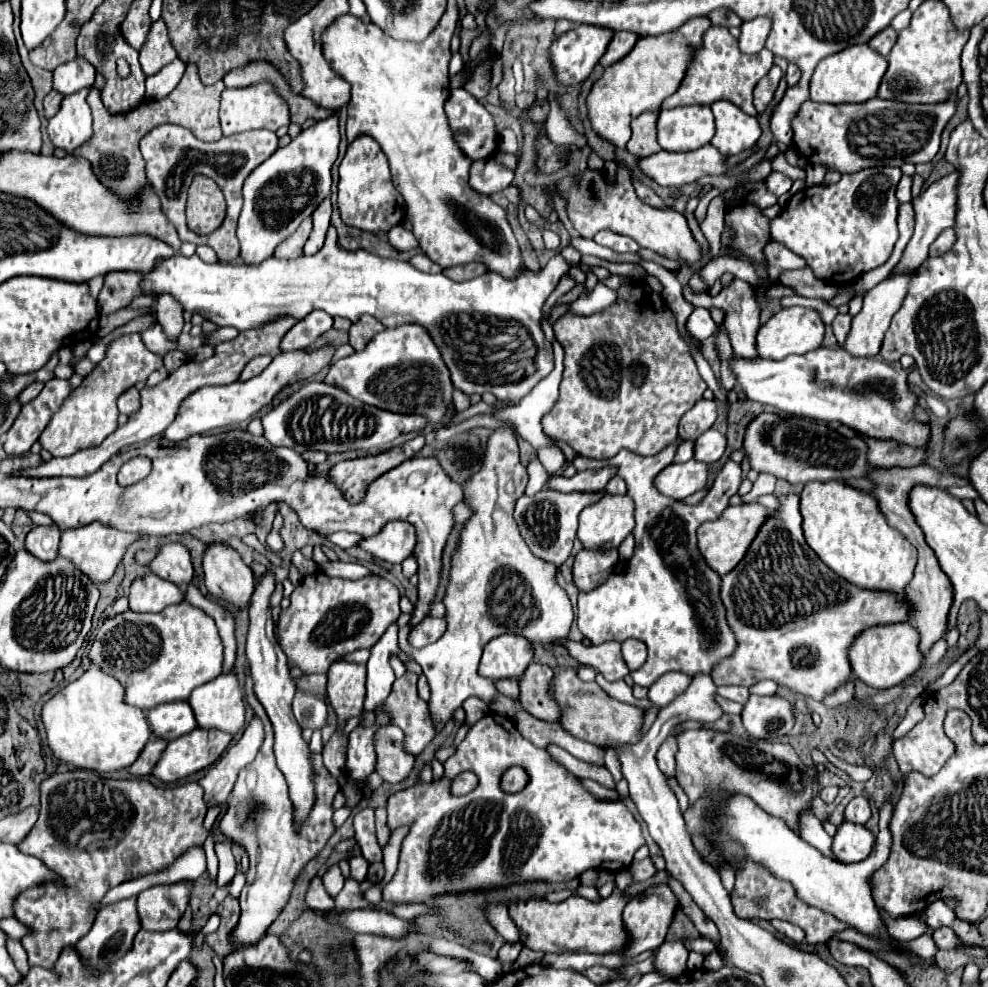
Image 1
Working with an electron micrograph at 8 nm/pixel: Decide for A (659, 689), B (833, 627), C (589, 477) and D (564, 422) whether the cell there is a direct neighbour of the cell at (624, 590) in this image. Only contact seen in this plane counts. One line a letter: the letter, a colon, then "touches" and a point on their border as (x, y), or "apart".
A: touches (669, 672)
B: touches (728, 626)
C: touches (600, 467)
D: touches (630, 450)

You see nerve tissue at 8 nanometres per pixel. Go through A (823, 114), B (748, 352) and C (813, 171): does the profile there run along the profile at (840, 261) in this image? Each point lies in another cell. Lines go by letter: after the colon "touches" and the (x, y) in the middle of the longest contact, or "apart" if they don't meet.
A: touches (872, 166)
B: apart
C: touches (814, 185)

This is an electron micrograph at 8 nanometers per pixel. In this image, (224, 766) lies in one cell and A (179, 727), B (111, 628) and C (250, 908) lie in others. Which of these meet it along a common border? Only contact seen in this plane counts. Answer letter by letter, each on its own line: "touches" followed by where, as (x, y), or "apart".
A: apart
B: apart
C: touches (254, 757)

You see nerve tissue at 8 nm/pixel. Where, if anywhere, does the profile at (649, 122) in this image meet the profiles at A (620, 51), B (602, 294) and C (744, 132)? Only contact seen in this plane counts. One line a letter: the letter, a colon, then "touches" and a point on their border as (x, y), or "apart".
A: apart
B: apart
C: apart

